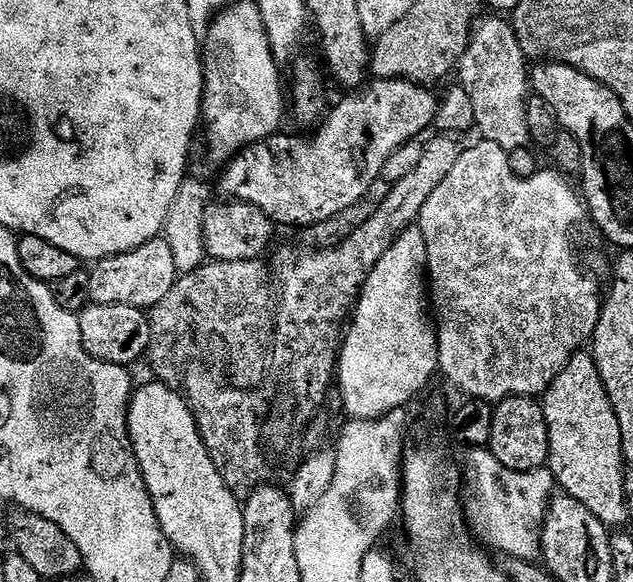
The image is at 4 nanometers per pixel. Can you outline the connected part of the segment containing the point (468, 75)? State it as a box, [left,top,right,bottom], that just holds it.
[457,17,531,152]

